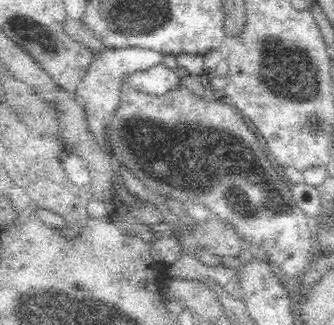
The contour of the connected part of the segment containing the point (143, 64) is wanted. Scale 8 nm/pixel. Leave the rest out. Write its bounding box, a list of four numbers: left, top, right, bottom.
[76,48,163,139]

